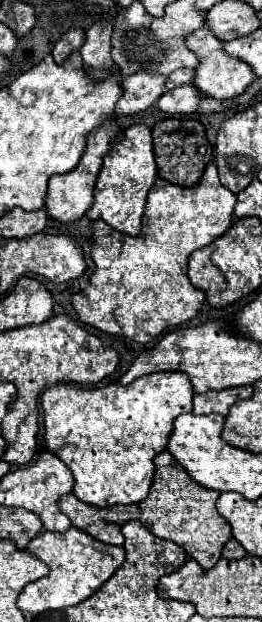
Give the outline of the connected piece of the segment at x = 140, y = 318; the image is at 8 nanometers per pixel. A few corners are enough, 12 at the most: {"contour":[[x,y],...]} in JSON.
{"contour":[[205,168],[155,180],[133,238],[93,222],[79,318],[147,344],[195,318],[187,260],[235,222]]}

